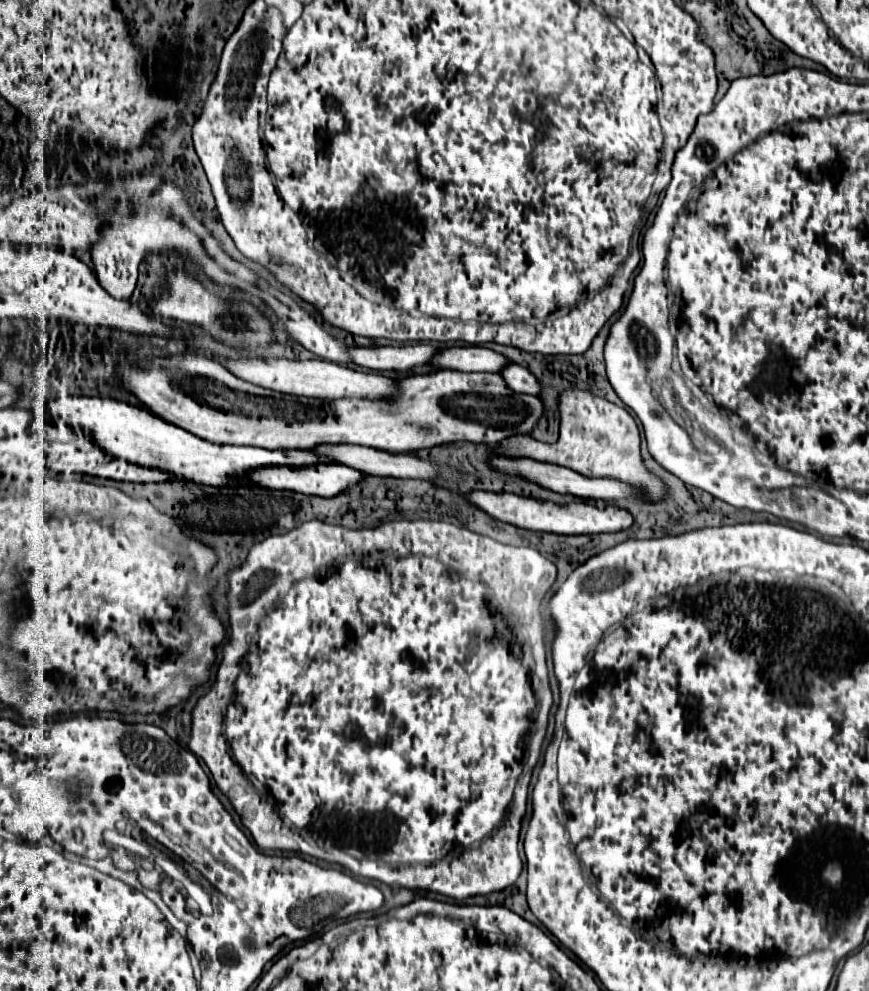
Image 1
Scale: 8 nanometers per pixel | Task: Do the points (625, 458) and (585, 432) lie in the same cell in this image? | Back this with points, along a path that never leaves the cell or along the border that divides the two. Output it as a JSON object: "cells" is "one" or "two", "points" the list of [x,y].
{"cells":"one","points":[[603,447]]}

